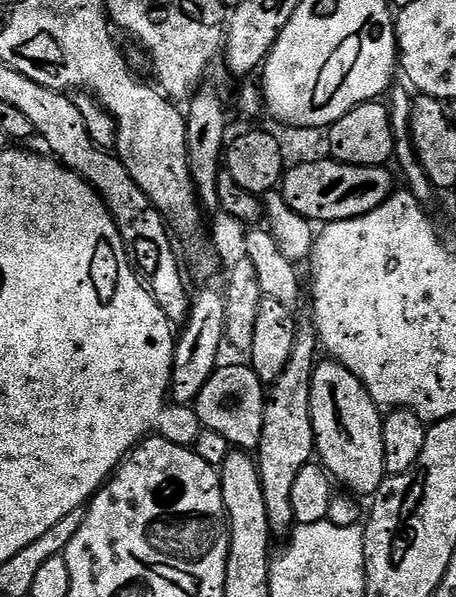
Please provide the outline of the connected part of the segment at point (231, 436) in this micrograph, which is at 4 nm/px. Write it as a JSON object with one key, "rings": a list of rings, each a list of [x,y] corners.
{"rings":[[[247,363],[228,364],[217,367],[210,374],[206,386],[196,395],[194,411],[200,419],[201,428],[214,430],[214,434],[222,434],[226,442],[236,450],[256,450],[260,447],[262,422],[264,421],[264,401],[266,385],[254,374]]]}

